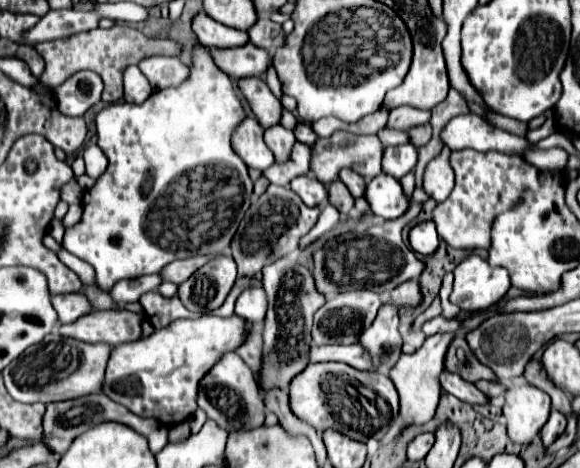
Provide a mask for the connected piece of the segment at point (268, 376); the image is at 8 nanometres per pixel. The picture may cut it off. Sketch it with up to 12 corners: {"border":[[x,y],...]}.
{"border":[[293,257],[265,265],[257,385],[285,389],[311,363],[325,303]]}

